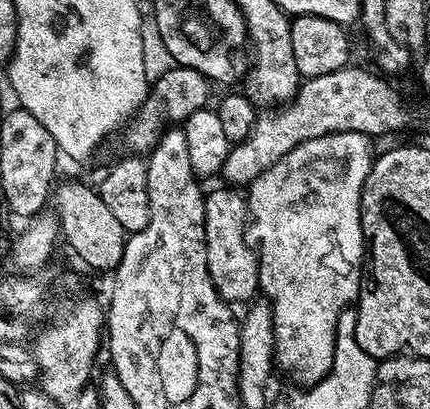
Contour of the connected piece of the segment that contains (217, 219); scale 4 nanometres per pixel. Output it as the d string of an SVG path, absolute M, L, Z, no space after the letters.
M220 186L205 198L205 245L207 246L207 270L215 290L230 305L244 305L258 295L259 266L257 253L247 229L250 227L249 202L240 191Z

